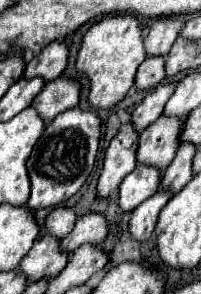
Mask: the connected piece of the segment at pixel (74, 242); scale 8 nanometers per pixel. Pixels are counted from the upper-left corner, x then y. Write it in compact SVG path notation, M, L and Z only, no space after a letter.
M97 213L83 215L77 219L73 231L59 241L59 249L71 255L81 245L93 245L93 247L101 245L105 235L107 235L107 223L103 215L97 215Z

